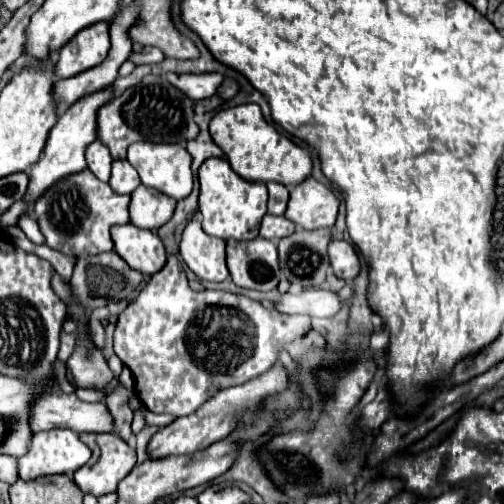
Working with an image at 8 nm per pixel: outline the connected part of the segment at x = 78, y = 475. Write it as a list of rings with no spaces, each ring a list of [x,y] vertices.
[[[82,432],[82,442],[96,442],[100,458],[94,464],[86,464],[74,472],[74,482],[84,494],[96,498],[116,492],[118,482],[134,468],[136,452],[114,432]]]

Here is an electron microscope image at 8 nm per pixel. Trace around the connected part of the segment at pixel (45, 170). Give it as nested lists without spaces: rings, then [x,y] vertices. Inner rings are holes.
[[[110,88],[106,90],[100,90],[88,98],[82,98],[82,102],[70,106],[60,118],[58,122],[52,126],[50,130],[50,136],[46,140],[46,146],[44,146],[44,152],[42,152],[42,158],[32,166],[30,170],[30,184],[28,184],[28,190],[26,190],[26,196],[24,196],[24,202],[26,202],[26,212],[30,218],[34,218],[34,202],[38,198],[42,198],[46,194],[48,188],[52,188],[56,182],[72,176],[72,174],[78,174],[86,168],[86,160],[84,160],[84,150],[90,142],[96,140],[96,110],[108,102],[112,98],[112,92]]]

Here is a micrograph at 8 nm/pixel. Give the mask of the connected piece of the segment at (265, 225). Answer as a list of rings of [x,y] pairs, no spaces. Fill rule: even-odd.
[[[266,214],[262,218],[262,226],[260,226],[260,236],[262,238],[268,238],[268,240],[280,240],[288,234],[294,232],[294,222],[290,222],[288,218],[284,216],[272,216],[272,214]]]

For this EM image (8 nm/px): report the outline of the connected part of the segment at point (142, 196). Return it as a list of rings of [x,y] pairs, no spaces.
[[[138,186],[132,192],[130,222],[138,228],[158,230],[172,218],[174,210],[176,210],[176,200],[168,198],[166,194],[160,194],[158,190]]]

